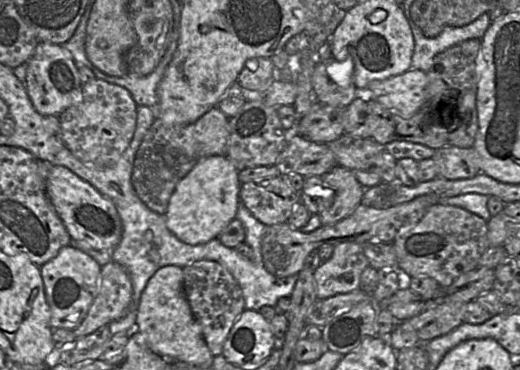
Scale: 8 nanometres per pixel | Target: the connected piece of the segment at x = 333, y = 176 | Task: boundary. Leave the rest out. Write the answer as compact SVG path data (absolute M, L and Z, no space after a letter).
M335 165L322 178L335 191L333 205L320 214L323 226L333 225L343 220L363 204L366 189L348 169Z

